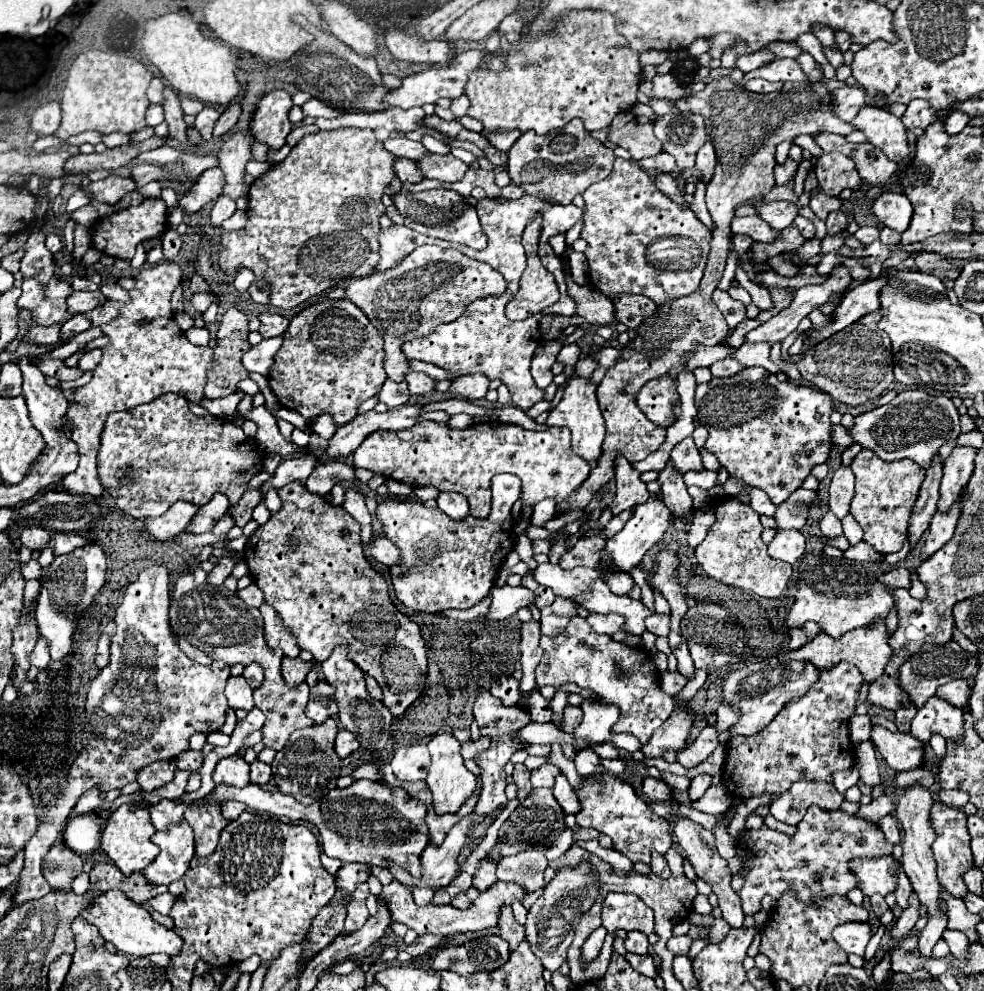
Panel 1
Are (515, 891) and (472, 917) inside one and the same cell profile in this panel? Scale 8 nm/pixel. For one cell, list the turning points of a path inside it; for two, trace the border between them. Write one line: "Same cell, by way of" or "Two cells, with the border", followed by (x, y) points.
Same cell, by way of (493, 902)

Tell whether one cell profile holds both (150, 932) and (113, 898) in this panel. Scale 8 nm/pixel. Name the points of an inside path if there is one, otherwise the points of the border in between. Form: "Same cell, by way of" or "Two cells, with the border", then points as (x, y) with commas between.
Same cell, by way of (126, 920)

